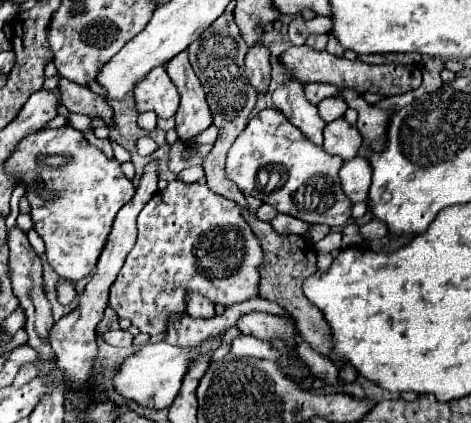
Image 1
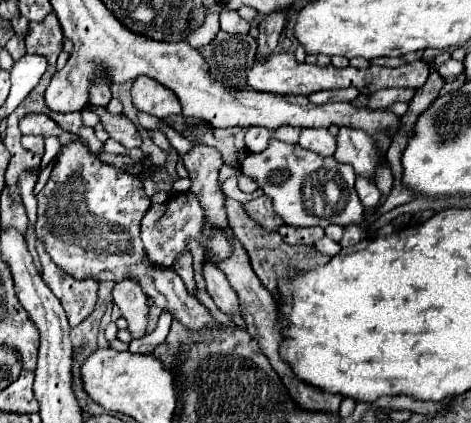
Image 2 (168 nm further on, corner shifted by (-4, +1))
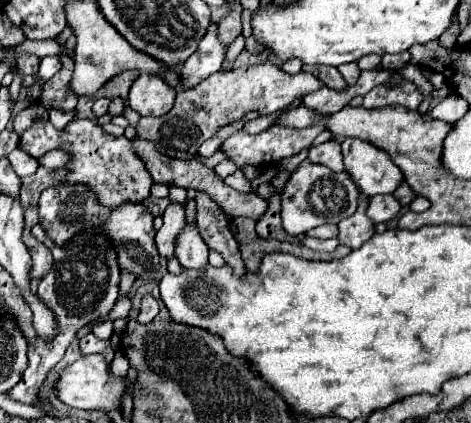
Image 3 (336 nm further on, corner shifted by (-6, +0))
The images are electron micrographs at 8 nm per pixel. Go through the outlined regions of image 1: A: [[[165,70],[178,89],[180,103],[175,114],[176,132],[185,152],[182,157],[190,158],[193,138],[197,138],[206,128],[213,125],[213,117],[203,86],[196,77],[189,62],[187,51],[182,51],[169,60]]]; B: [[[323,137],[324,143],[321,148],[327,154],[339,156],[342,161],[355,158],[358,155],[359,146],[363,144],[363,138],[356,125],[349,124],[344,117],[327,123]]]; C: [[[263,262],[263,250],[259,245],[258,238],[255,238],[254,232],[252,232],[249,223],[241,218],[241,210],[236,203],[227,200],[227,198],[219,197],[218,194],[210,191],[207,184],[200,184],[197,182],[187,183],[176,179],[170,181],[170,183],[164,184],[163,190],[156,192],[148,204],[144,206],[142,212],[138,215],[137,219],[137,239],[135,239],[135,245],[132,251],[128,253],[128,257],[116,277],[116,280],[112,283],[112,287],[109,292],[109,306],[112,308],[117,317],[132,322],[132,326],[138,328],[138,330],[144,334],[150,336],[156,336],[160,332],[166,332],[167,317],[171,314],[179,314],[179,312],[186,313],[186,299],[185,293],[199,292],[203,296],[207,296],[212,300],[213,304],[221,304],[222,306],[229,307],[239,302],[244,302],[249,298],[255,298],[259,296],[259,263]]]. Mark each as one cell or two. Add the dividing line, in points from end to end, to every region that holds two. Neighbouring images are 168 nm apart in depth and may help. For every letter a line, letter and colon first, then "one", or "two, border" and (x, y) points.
A: one
B: one
C: one

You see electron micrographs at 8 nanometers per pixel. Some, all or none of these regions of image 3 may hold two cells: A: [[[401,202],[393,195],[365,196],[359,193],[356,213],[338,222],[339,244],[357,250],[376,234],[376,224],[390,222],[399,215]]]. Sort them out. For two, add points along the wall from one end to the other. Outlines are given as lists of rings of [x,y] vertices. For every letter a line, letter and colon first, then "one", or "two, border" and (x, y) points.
A: two, border (370, 197), (365, 213), (376, 223)

